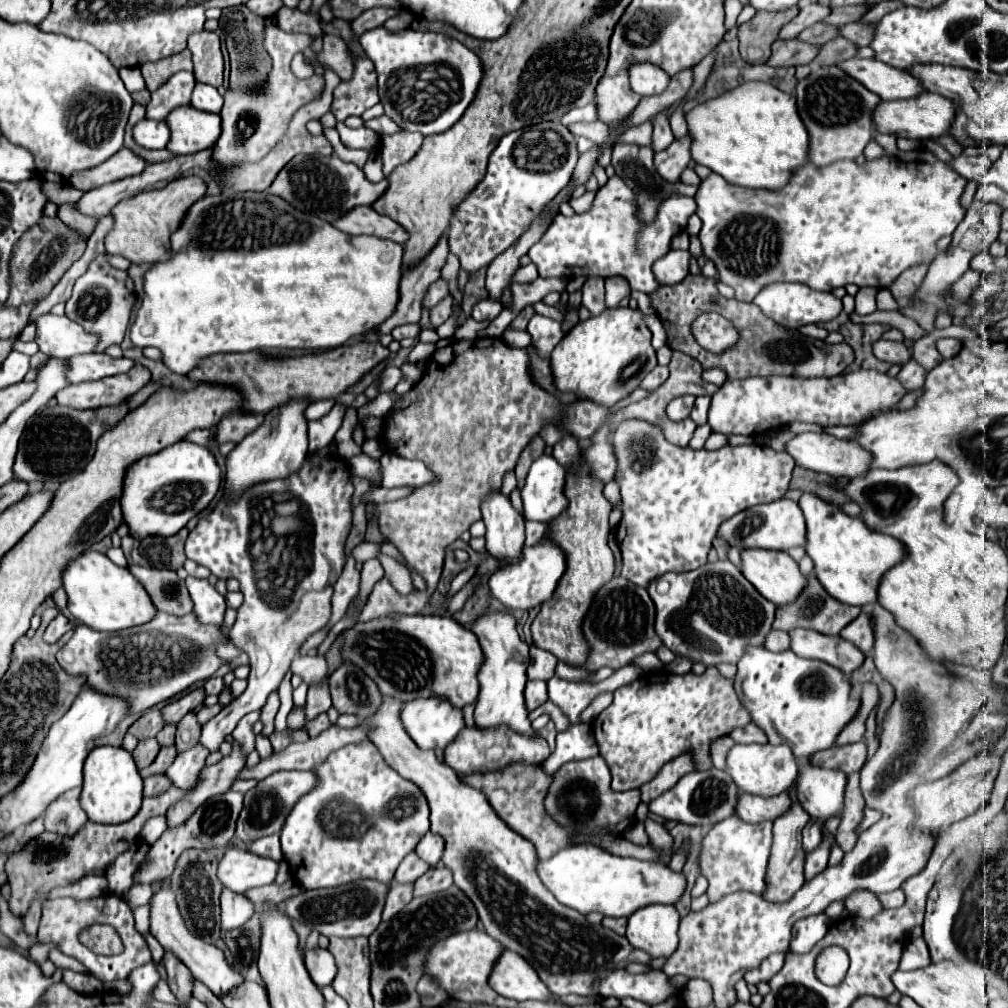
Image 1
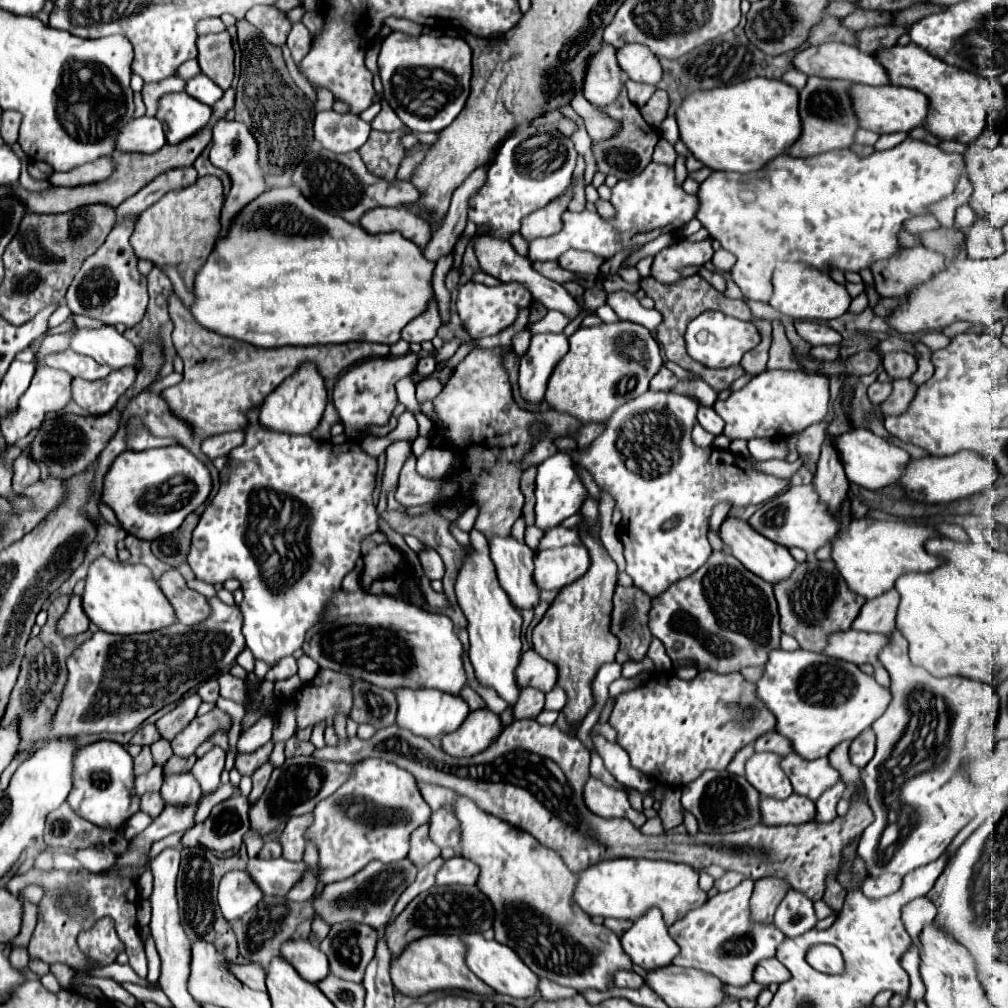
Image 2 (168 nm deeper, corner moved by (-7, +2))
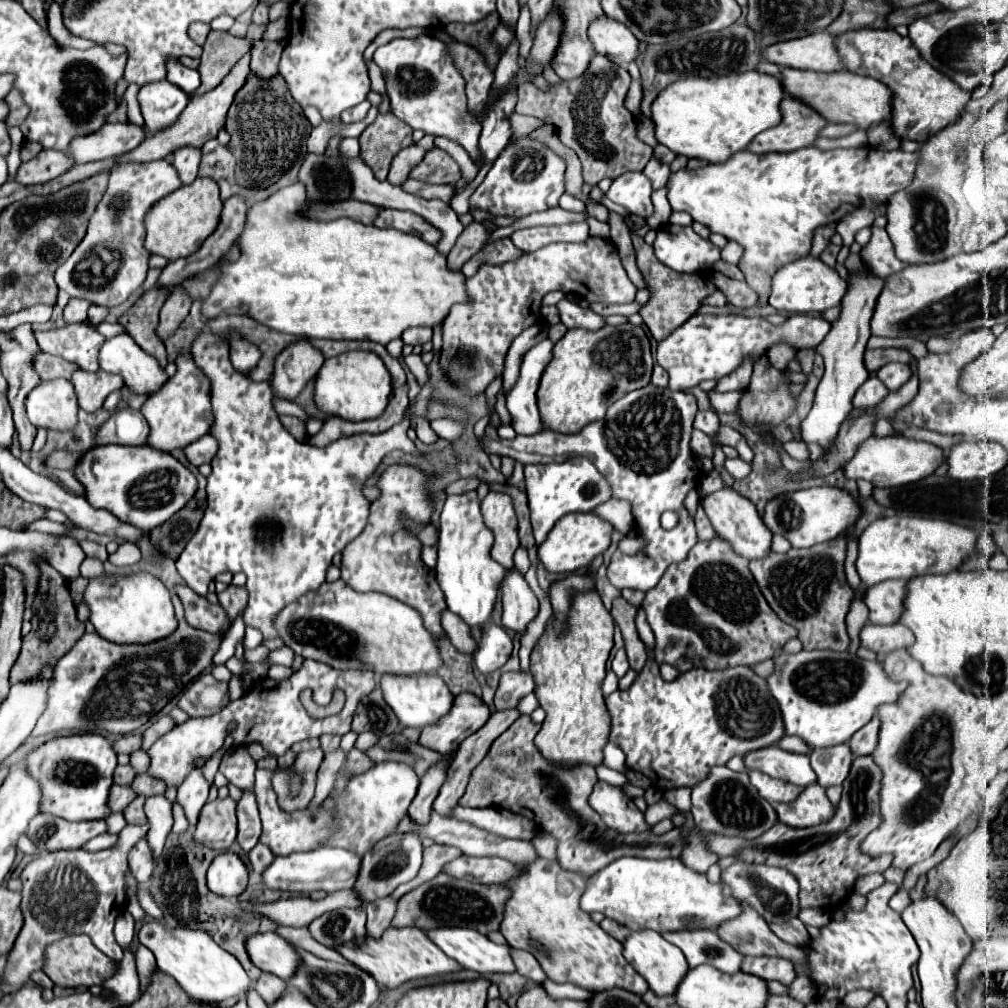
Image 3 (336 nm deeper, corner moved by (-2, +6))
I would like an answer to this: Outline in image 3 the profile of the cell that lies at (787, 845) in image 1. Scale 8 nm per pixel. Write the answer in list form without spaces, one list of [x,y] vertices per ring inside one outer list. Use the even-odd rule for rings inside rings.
[[[742,903],[744,911],[740,917],[730,919],[728,923],[720,925],[718,935],[722,941],[732,945],[742,955],[768,955],[768,957],[782,957],[792,963],[804,963],[804,951],[790,943],[778,939],[768,923],[746,903]]]

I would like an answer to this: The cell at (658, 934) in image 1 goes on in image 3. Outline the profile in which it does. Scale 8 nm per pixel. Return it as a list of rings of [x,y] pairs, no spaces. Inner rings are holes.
[[[632,931],[630,937],[624,941],[624,957],[626,961],[634,967],[636,973],[640,973],[648,987],[658,995],[658,997],[666,997],[666,995],[674,995],[680,981],[684,979],[686,971],[690,969],[688,963],[686,963],[686,957],[684,953],[668,943],[660,933],[656,931]]]

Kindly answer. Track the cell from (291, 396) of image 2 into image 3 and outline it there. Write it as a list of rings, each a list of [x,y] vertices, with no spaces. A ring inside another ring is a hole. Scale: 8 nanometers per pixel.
[[[298,337],[298,343],[286,345],[274,359],[272,387],[278,397],[294,399],[304,385],[318,373],[324,365],[324,355],[316,349],[308,337]]]

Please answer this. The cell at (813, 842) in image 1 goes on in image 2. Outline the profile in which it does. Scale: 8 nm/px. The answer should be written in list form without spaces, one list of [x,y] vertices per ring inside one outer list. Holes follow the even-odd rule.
[[[837,783],[837,787],[831,787],[823,797],[821,801],[817,801],[817,815],[815,815],[815,823],[827,823],[831,819],[837,817],[837,801],[843,797],[843,791],[845,791],[845,783]]]

